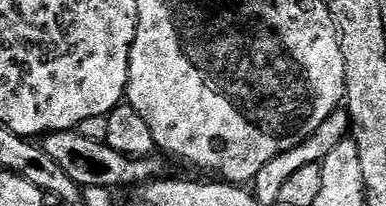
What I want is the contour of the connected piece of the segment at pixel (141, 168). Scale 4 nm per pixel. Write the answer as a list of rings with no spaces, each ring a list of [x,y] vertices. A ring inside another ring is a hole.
[[[77,129],[58,130],[54,134],[47,134],[41,139],[40,145],[44,152],[48,152],[48,156],[52,156],[52,161],[60,164],[60,168],[64,168],[68,176],[72,176],[74,183],[83,188],[87,186],[99,186],[109,190],[119,188],[118,186],[137,188],[163,173],[161,157],[129,158],[106,145],[105,141],[84,137]]]

